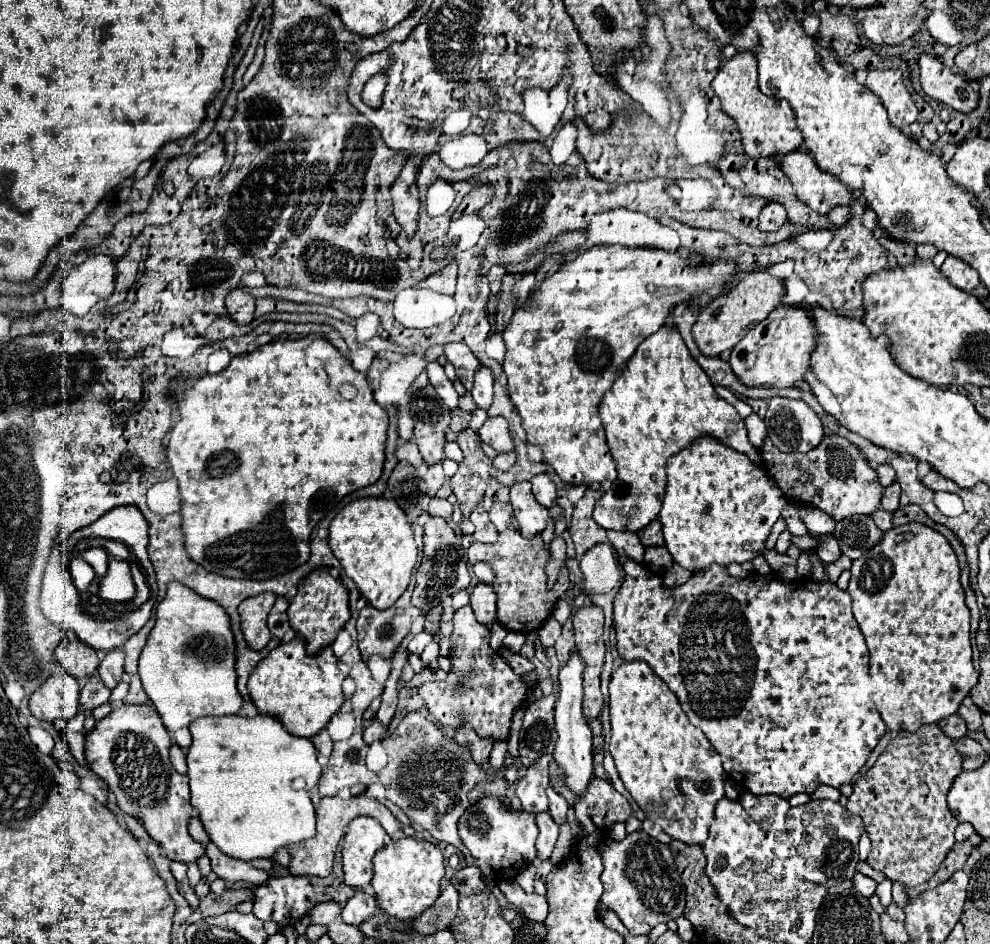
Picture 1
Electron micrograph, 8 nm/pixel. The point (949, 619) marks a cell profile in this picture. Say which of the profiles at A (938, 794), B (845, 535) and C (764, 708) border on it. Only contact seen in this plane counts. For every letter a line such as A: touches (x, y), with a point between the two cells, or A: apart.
A: touches (917, 728)
B: touches (870, 547)
C: touches (869, 659)

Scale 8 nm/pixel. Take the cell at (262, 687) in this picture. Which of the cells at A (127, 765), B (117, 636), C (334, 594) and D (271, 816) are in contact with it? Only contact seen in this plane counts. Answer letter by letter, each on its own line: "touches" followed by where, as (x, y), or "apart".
A: apart
B: apart
C: touches (307, 650)
D: touches (284, 725)

